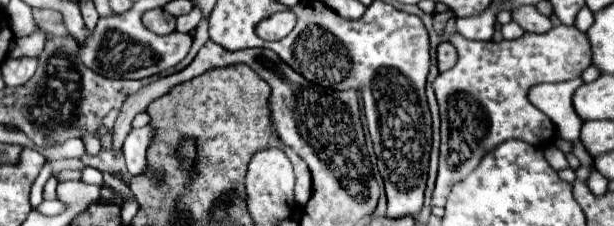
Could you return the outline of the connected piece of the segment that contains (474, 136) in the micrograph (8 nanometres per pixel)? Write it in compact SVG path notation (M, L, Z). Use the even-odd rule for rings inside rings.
M558 25L550 33L544 33L544 35L526 33L524 37L516 41L498 41L498 43L496 41L470 41L462 37L460 33L452 33L448 41L458 51L458 63L450 71L440 73L432 83L438 105L440 105L440 117L442 117L440 169L438 169L436 189L432 195L432 205L438 205L438 207L444 207L448 189L472 171L472 151L476 147L484 149L484 141L490 131L494 135L500 135L500 131L512 131L512 139L526 141L534 147L552 145L554 139L558 137L556 127L546 113L542 113L528 101L528 91L536 83L558 83L558 81L580 77L584 67L592 65L592 49L590 49L588 35L578 31L576 27L566 27L566 25Z

